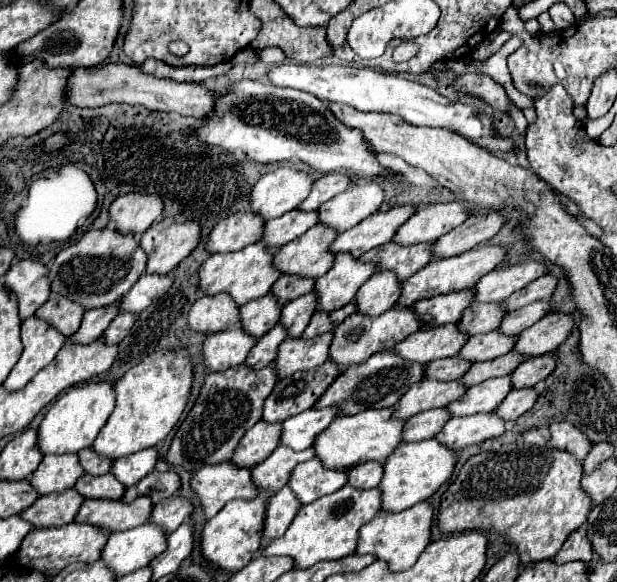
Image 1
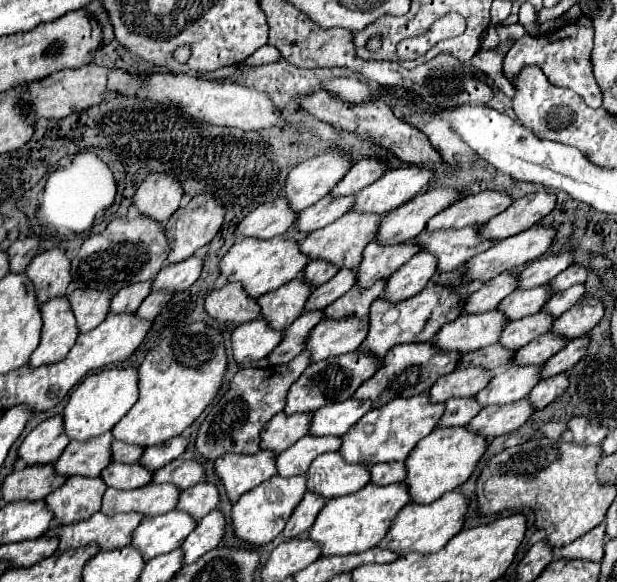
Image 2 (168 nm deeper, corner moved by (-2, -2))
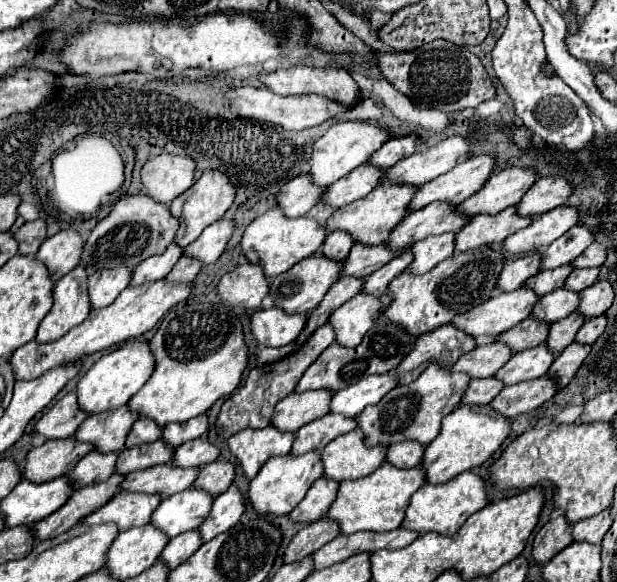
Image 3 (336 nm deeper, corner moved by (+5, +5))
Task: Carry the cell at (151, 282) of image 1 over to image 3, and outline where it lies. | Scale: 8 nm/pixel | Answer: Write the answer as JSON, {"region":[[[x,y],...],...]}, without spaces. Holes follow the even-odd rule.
{"region":[[[221,218],[215,224],[207,226],[203,234],[185,248],[185,254],[203,260],[203,264],[213,264],[223,254],[233,230],[235,230],[235,220]]]}

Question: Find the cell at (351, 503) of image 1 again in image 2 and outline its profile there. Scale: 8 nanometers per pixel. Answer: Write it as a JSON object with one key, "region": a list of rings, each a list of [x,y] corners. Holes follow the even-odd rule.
{"region":[[[368,483],[356,493],[342,495],[336,499],[328,499],[322,511],[318,513],[314,525],[308,531],[308,537],[320,545],[320,557],[330,555],[352,555],[372,549],[386,529],[390,527],[394,515],[408,503],[408,493],[404,483],[392,483],[392,485],[372,485]]]}

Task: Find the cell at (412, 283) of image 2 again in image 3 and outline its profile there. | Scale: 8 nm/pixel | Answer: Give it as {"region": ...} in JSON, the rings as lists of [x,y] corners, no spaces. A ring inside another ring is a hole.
{"region":[[[447,232],[447,234],[437,234],[431,238],[425,238],[421,242],[415,242],[411,248],[411,254],[415,256],[415,260],[411,262],[411,266],[407,268],[413,274],[423,274],[427,270],[431,270],[433,266],[437,266],[439,262],[443,262],[445,258],[449,258],[455,250],[455,234]]]}

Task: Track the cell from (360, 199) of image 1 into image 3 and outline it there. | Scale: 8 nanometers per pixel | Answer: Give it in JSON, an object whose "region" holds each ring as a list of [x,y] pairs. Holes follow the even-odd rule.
{"region":[[[449,136],[425,152],[415,152],[385,172],[383,182],[423,186],[433,178],[449,172],[461,156],[471,152],[469,142],[463,136]]]}

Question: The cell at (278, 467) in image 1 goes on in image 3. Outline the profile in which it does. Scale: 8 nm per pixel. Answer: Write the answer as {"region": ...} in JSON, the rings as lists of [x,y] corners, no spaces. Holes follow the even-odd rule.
{"region":[[[325,414],[299,430],[291,454],[323,450],[323,446],[327,446],[327,442],[331,442],[333,438],[337,438],[341,434],[355,430],[357,426],[359,424],[355,422],[355,418],[343,418],[343,414]]]}

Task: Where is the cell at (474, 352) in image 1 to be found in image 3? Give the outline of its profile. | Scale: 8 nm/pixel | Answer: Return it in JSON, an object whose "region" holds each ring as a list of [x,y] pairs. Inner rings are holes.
{"region":[[[559,288],[559,290],[553,290],[551,294],[545,294],[541,298],[541,302],[533,308],[531,316],[539,318],[539,320],[547,320],[547,322],[557,322],[557,320],[569,316],[571,312],[575,312],[579,306],[579,300],[581,300],[579,292]]]}

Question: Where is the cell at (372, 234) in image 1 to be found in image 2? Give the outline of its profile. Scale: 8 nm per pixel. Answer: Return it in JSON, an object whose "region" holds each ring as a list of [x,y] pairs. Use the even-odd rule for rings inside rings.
{"region":[[[436,187],[420,193],[418,197],[382,217],[374,241],[380,245],[396,245],[414,239],[418,233],[424,231],[430,217],[434,217],[458,197],[460,195],[448,187]]]}

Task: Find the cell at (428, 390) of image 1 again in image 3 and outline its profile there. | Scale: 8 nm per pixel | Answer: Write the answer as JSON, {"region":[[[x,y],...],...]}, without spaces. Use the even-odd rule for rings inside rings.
{"region":[[[493,342],[487,346],[477,346],[469,354],[463,354],[451,370],[465,372],[471,378],[487,378],[493,376],[503,364],[507,364],[511,356],[513,350],[507,344]]]}

